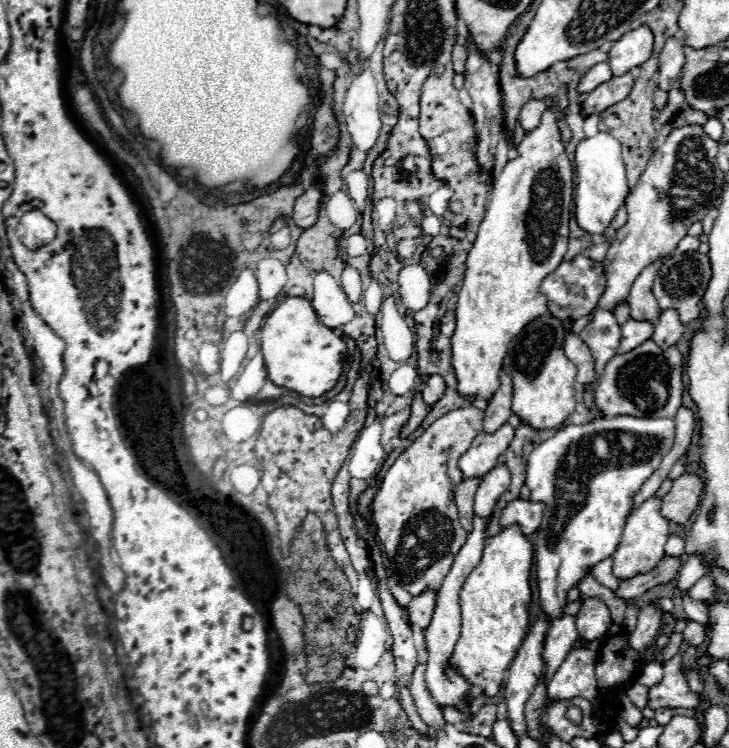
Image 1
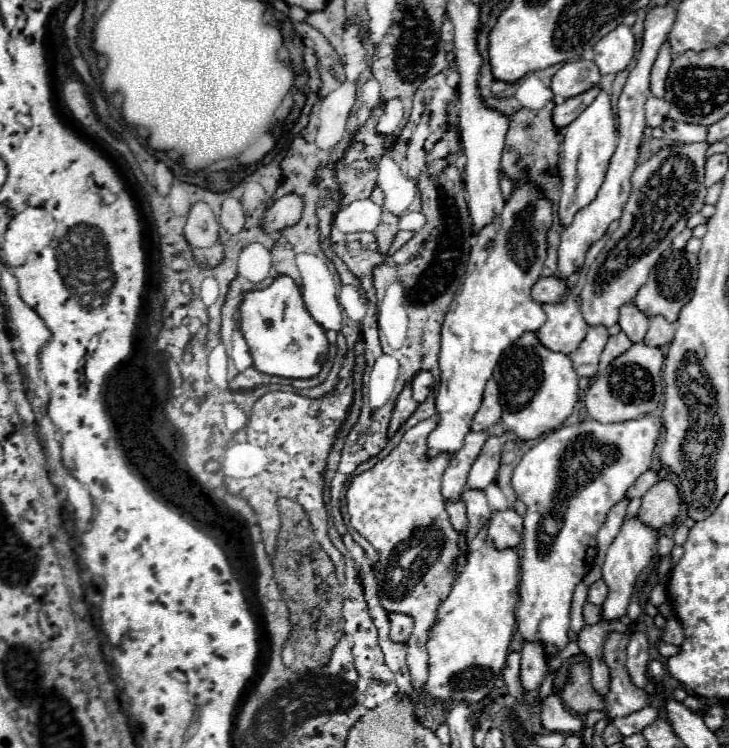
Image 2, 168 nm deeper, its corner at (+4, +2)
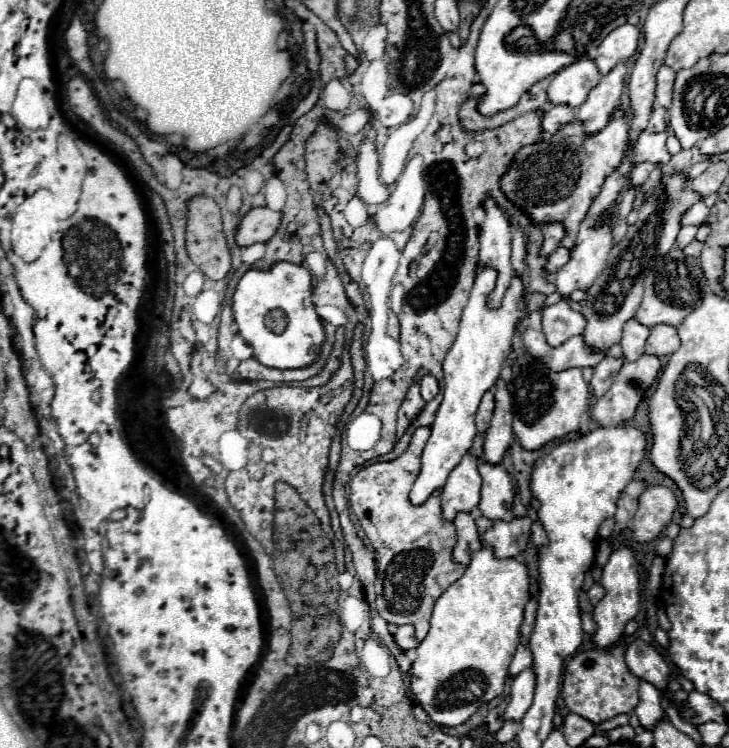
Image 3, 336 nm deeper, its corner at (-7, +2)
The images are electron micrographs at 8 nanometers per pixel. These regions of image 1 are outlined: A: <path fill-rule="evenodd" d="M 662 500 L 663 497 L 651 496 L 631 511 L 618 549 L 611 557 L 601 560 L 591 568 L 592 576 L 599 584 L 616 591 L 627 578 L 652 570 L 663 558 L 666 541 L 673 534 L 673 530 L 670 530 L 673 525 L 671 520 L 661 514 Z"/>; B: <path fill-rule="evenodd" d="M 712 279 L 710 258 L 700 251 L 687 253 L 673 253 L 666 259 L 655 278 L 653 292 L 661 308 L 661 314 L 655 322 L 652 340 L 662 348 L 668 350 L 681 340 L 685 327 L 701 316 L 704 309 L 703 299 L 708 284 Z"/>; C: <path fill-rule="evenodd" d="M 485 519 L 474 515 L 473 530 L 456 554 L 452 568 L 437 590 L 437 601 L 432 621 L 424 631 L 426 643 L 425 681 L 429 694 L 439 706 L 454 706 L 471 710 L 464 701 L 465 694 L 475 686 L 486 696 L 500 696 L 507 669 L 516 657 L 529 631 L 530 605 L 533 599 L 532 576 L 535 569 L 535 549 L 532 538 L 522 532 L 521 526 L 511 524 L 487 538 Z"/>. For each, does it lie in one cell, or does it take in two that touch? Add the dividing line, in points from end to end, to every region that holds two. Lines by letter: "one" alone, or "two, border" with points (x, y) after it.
A: two, border (611, 556), (611, 571), (623, 580)
B: two, border (661, 311), (667, 307), (672, 307), (677, 312), (679, 320), (685, 326)
C: two, border (487, 538), (478, 562), (459, 590), (461, 623), (450, 659), (471, 687)

